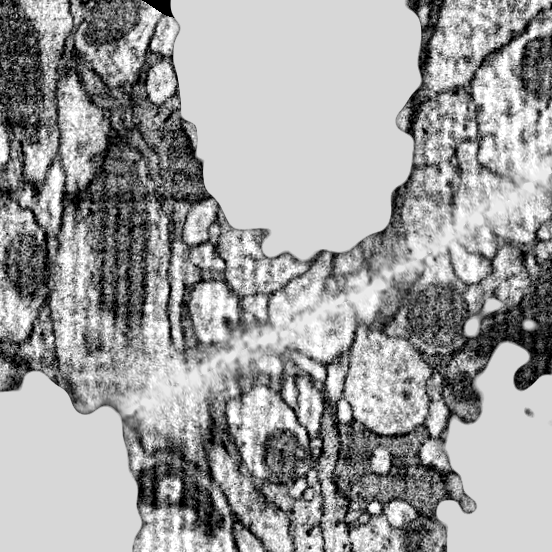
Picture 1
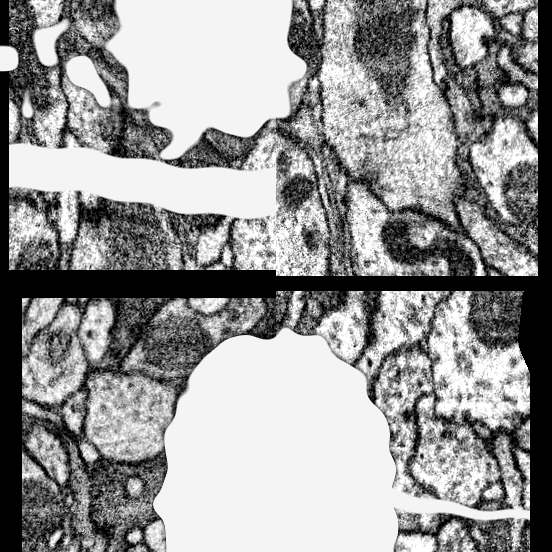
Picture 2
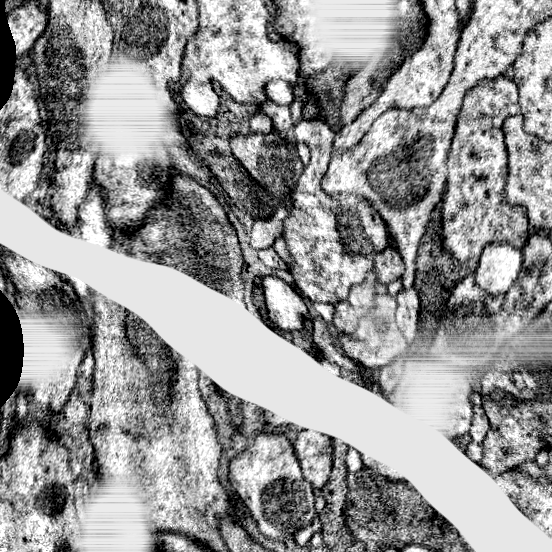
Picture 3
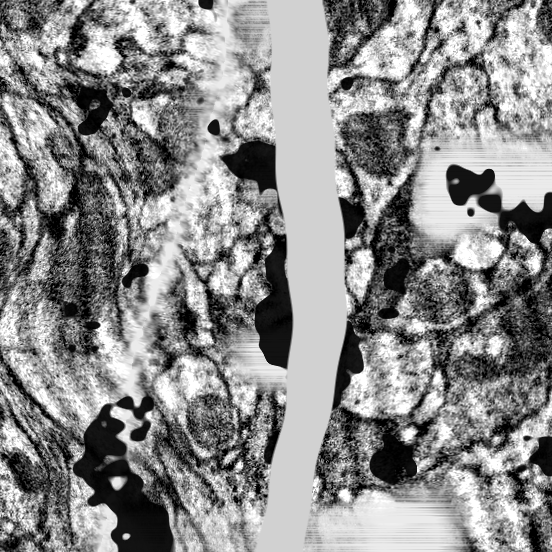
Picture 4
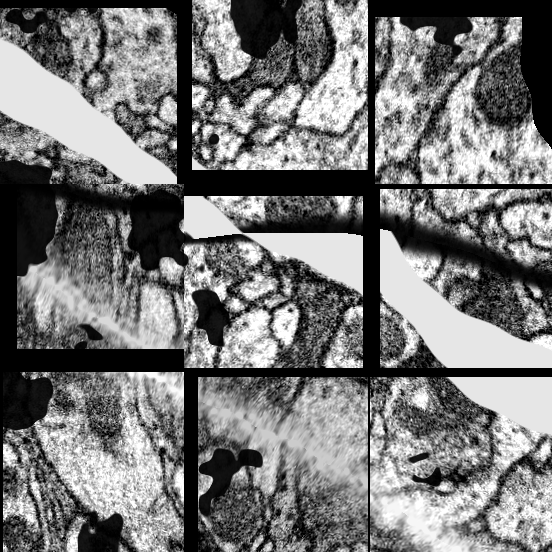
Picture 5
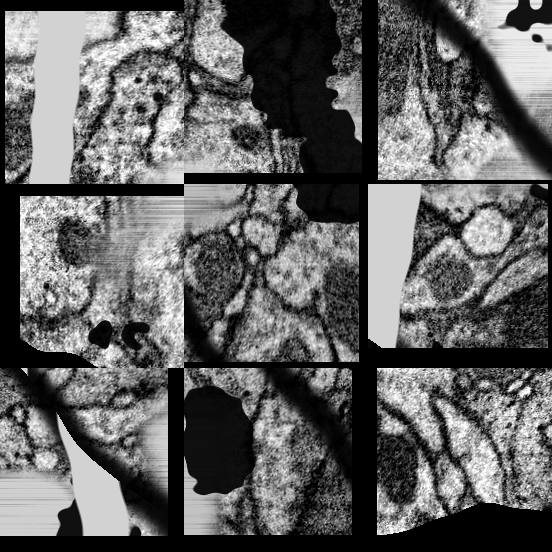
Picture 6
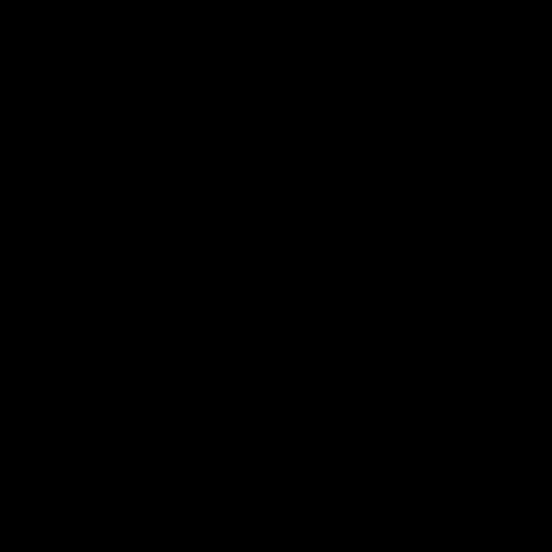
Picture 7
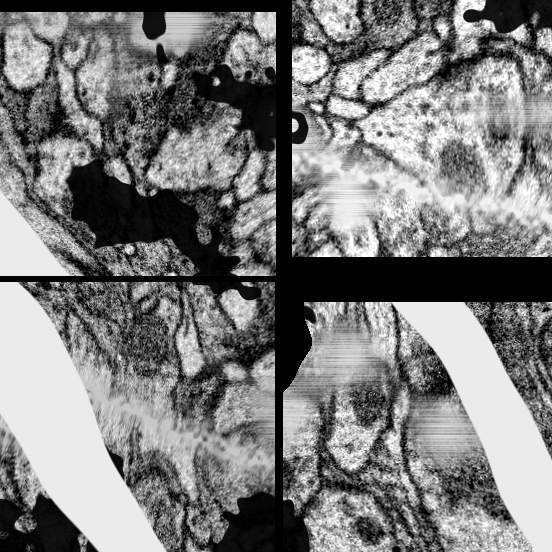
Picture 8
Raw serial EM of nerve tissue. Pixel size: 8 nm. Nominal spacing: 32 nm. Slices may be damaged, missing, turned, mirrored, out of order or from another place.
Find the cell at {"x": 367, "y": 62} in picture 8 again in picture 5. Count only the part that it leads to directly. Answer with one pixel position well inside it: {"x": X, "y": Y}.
{"x": 240, "y": 117}

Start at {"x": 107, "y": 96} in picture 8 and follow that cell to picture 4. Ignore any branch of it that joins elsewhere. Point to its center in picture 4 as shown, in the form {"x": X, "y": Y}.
{"x": 223, "y": 283}

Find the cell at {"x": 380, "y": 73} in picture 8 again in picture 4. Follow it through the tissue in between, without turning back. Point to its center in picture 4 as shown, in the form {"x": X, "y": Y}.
{"x": 349, "y": 44}

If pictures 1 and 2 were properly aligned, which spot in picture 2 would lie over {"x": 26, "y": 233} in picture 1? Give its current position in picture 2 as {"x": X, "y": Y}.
{"x": 41, "y": 233}

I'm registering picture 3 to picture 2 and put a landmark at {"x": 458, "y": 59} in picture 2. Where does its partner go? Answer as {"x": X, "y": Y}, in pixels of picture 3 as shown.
{"x": 273, "y": 319}

